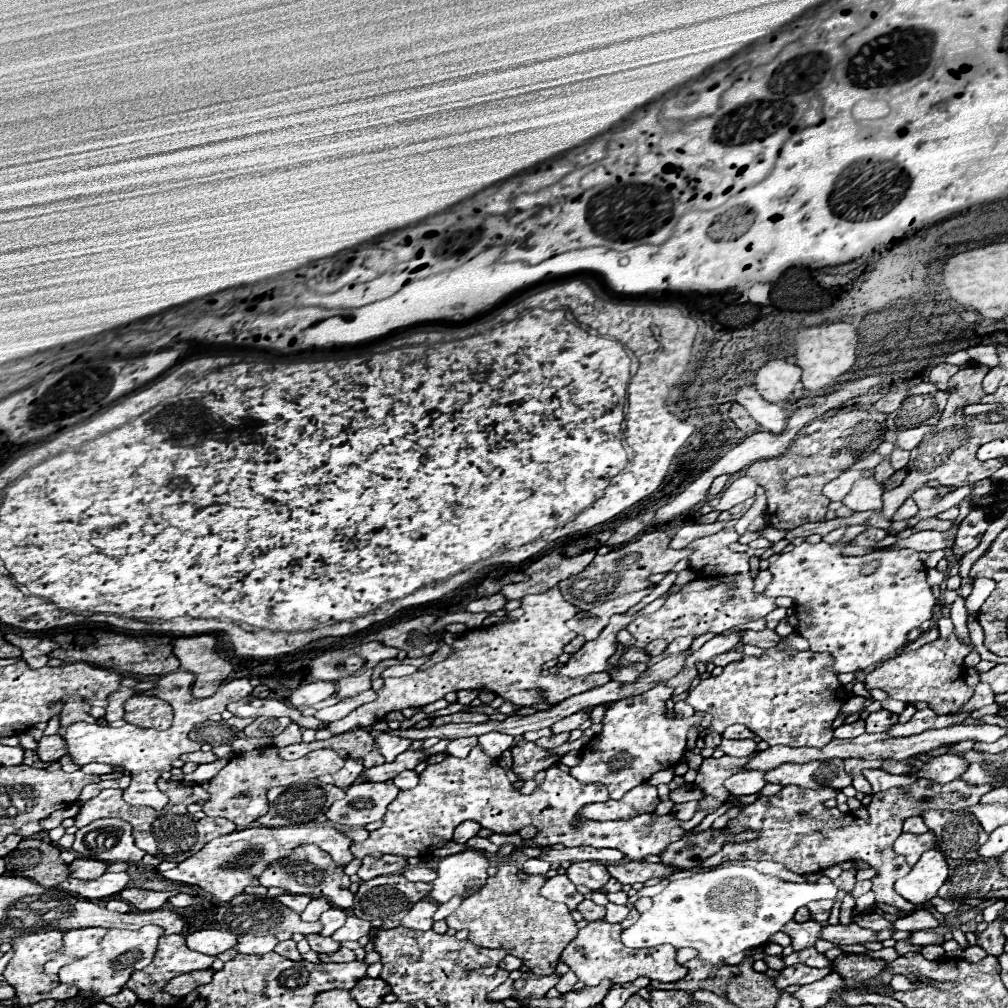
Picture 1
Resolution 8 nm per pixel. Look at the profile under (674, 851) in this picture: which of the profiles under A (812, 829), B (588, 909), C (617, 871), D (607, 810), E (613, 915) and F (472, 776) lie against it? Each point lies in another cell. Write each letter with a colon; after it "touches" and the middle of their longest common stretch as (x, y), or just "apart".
A: touches (716, 851)
B: apart
C: touches (669, 866)
D: apart
E: apart
F: touches (671, 842)

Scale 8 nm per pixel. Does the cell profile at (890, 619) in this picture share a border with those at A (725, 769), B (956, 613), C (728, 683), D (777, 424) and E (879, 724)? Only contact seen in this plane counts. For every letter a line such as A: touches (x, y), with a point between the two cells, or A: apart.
A: apart
B: apart
C: touches (831, 657)
D: apart
E: apart

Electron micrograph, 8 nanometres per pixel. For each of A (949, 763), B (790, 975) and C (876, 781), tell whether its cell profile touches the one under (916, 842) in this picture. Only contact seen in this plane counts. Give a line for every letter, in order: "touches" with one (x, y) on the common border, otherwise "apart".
A: apart
B: apart
C: apart

